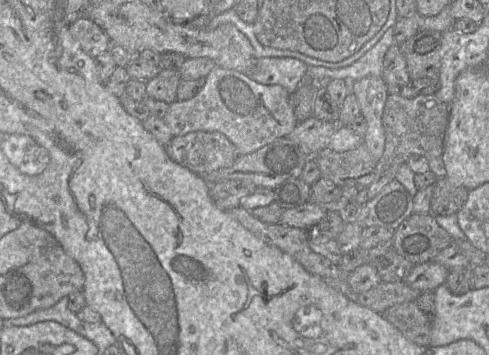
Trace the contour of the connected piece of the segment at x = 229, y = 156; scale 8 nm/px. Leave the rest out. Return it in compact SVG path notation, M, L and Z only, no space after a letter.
M220 132L174 136L165 151L171 160L200 176L228 167L239 157L234 144Z

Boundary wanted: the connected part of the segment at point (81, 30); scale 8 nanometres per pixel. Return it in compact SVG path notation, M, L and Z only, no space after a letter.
M90 18L78 19L69 26L69 31L80 48L93 58L108 49L109 36Z

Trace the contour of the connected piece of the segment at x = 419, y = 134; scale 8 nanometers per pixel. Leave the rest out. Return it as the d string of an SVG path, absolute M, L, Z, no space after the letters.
M388 94L382 116L385 146L376 165L375 178L367 190L369 200L373 199L389 182L395 179L400 165L406 163L412 155L425 157L430 171L438 179L446 177L443 149L449 114L450 105L441 101L436 95L419 94L408 99L399 94Z

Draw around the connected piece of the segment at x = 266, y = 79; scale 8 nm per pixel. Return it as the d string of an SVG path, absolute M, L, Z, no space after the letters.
M258 58L255 67L246 74L250 79L263 85L280 85L293 94L304 82L308 65L303 61L290 58Z

